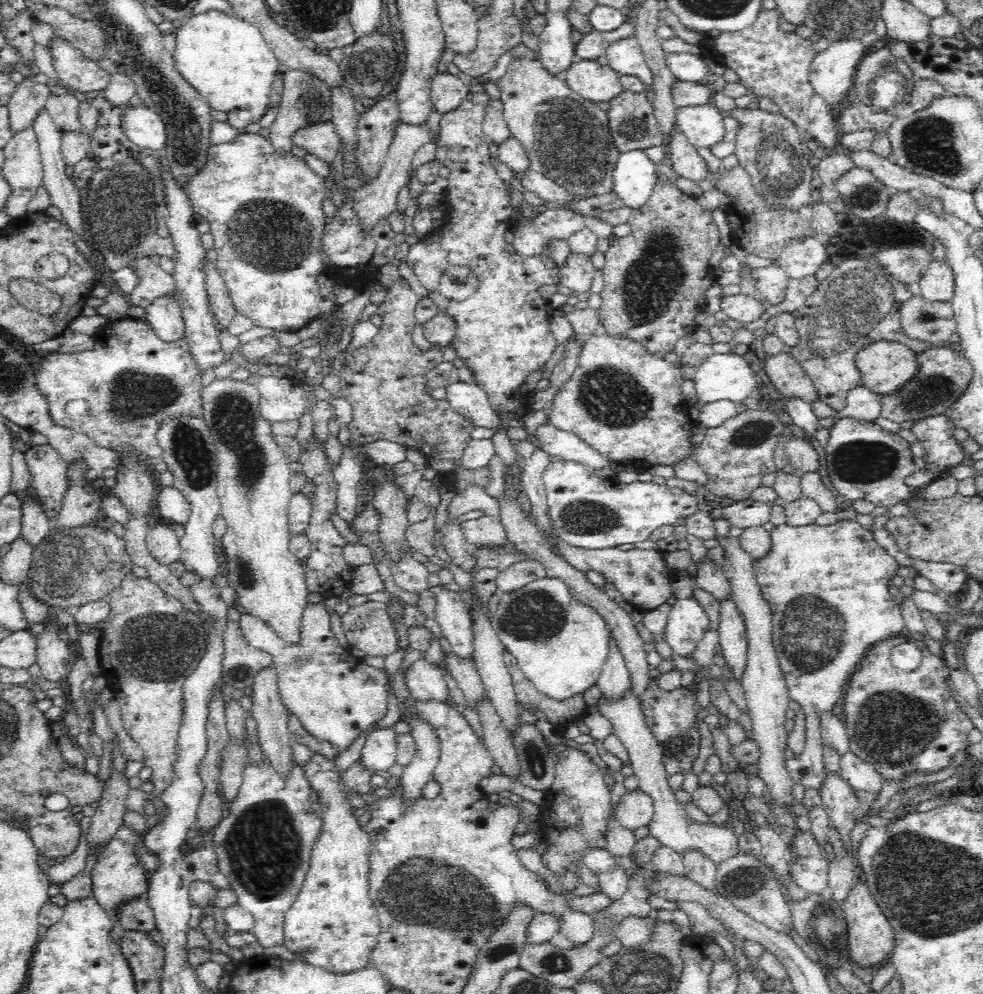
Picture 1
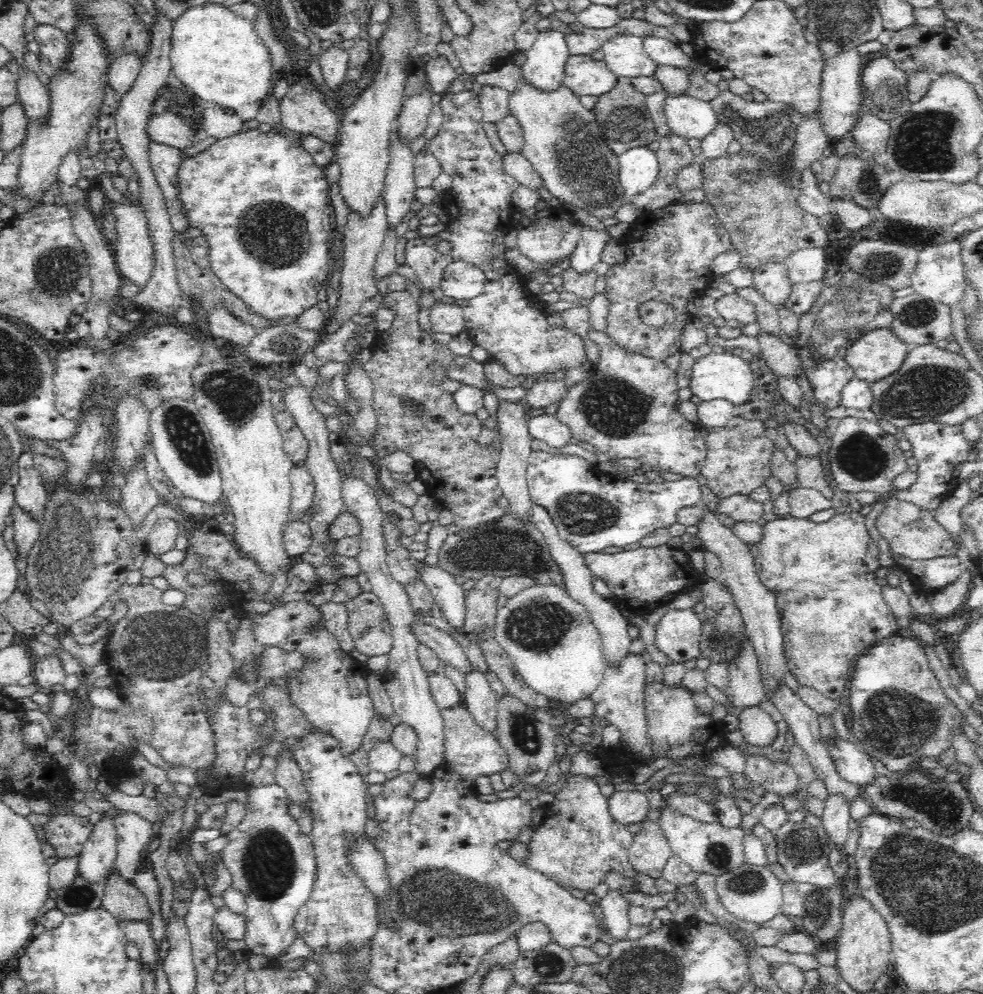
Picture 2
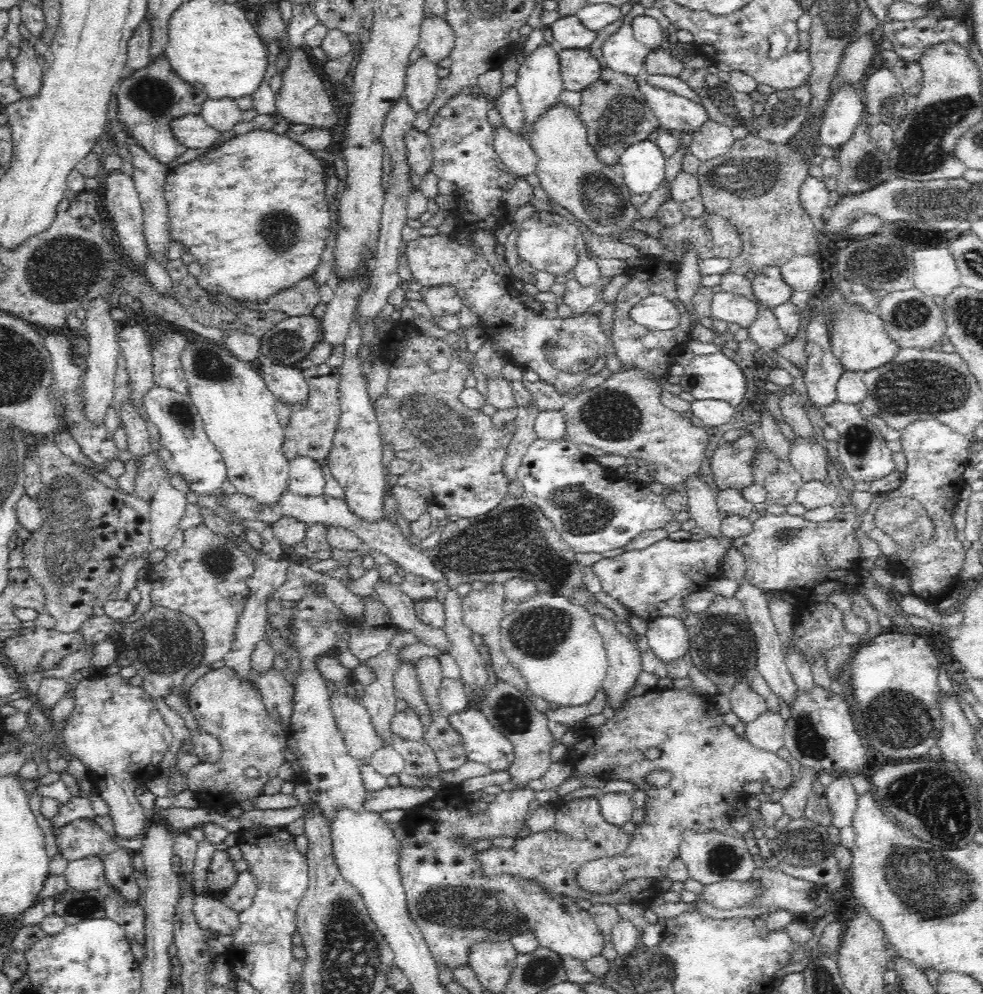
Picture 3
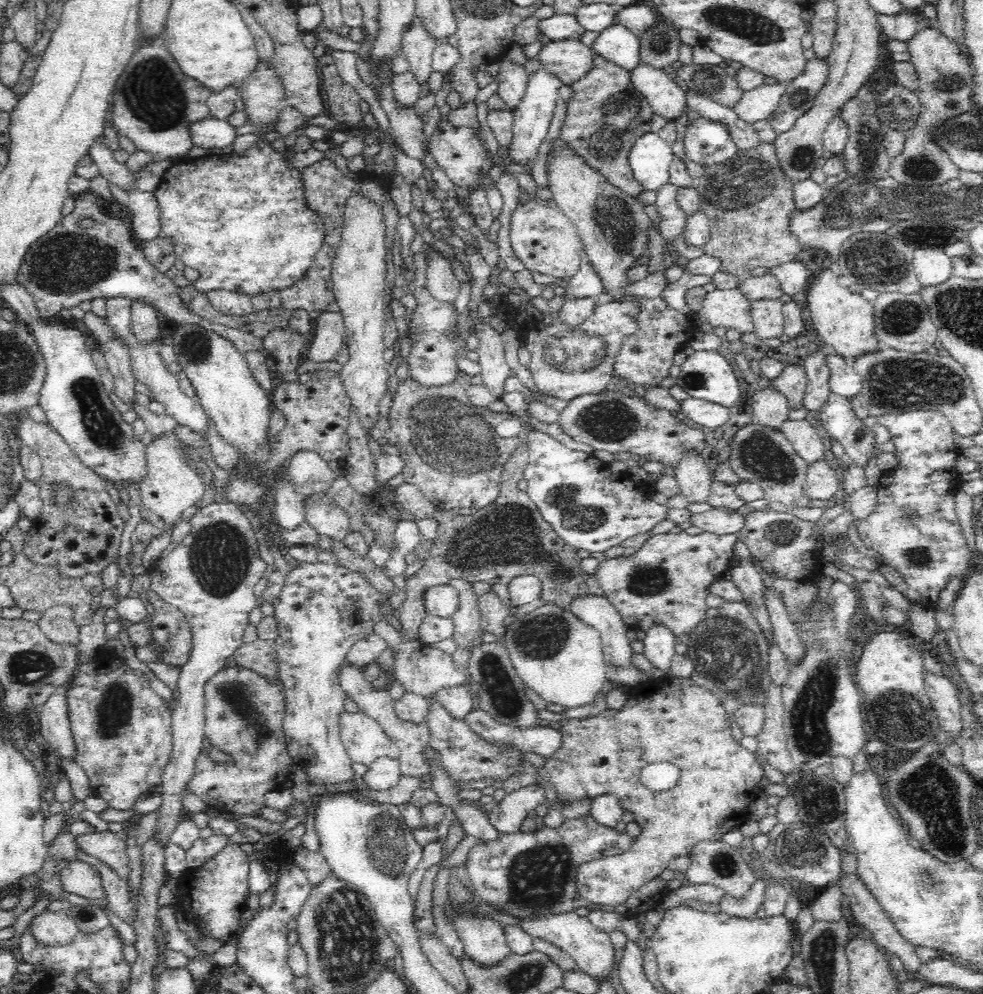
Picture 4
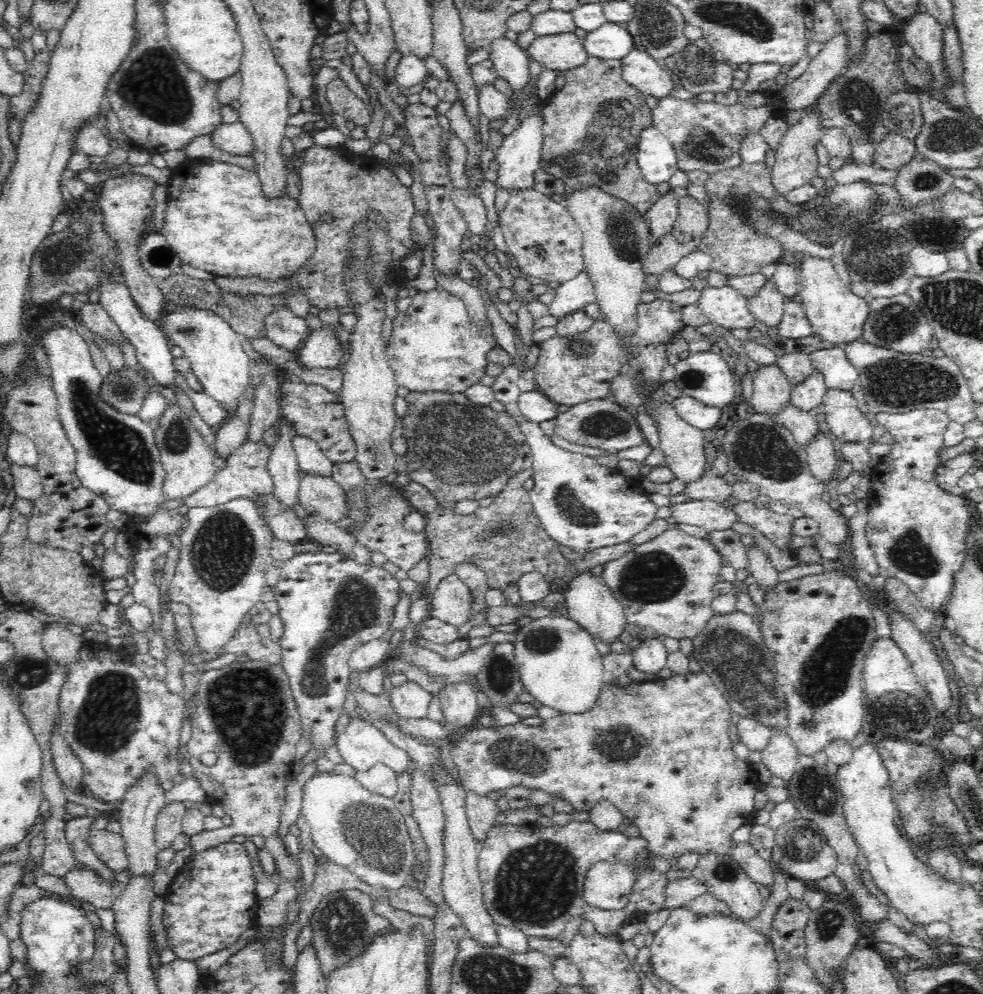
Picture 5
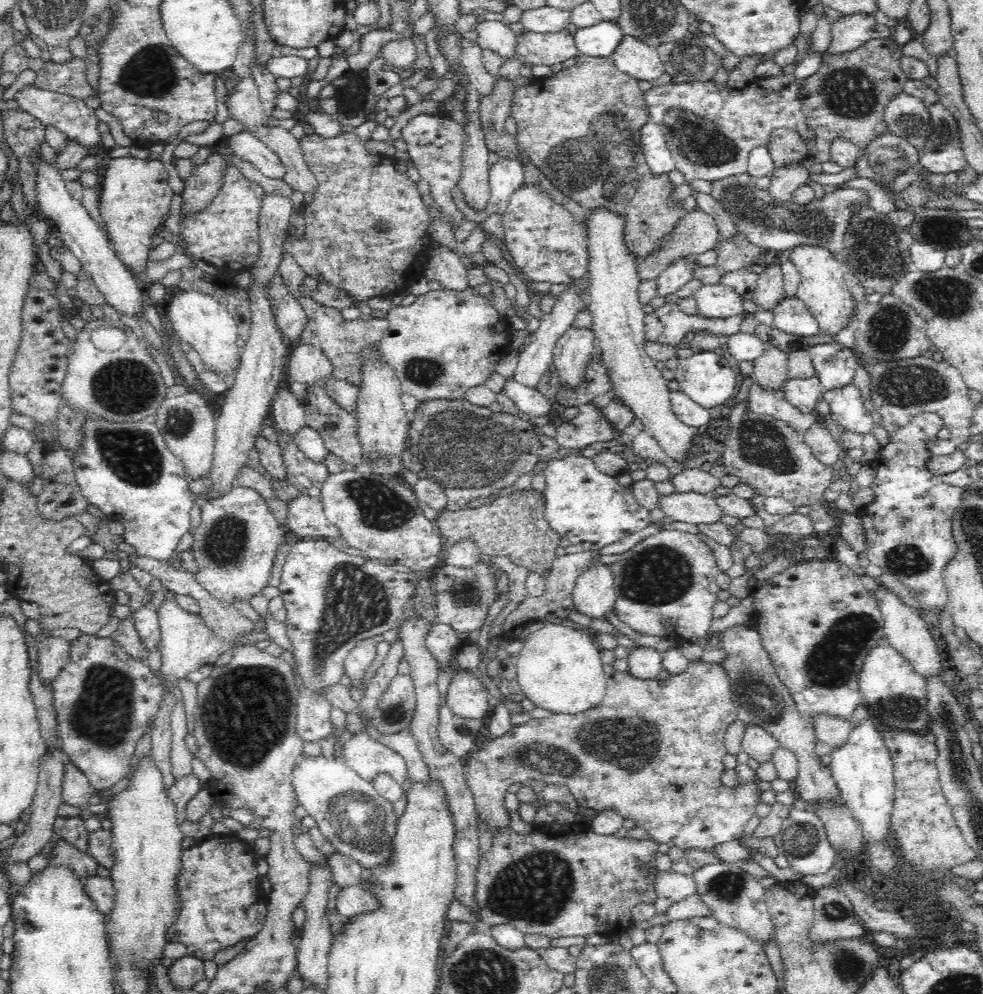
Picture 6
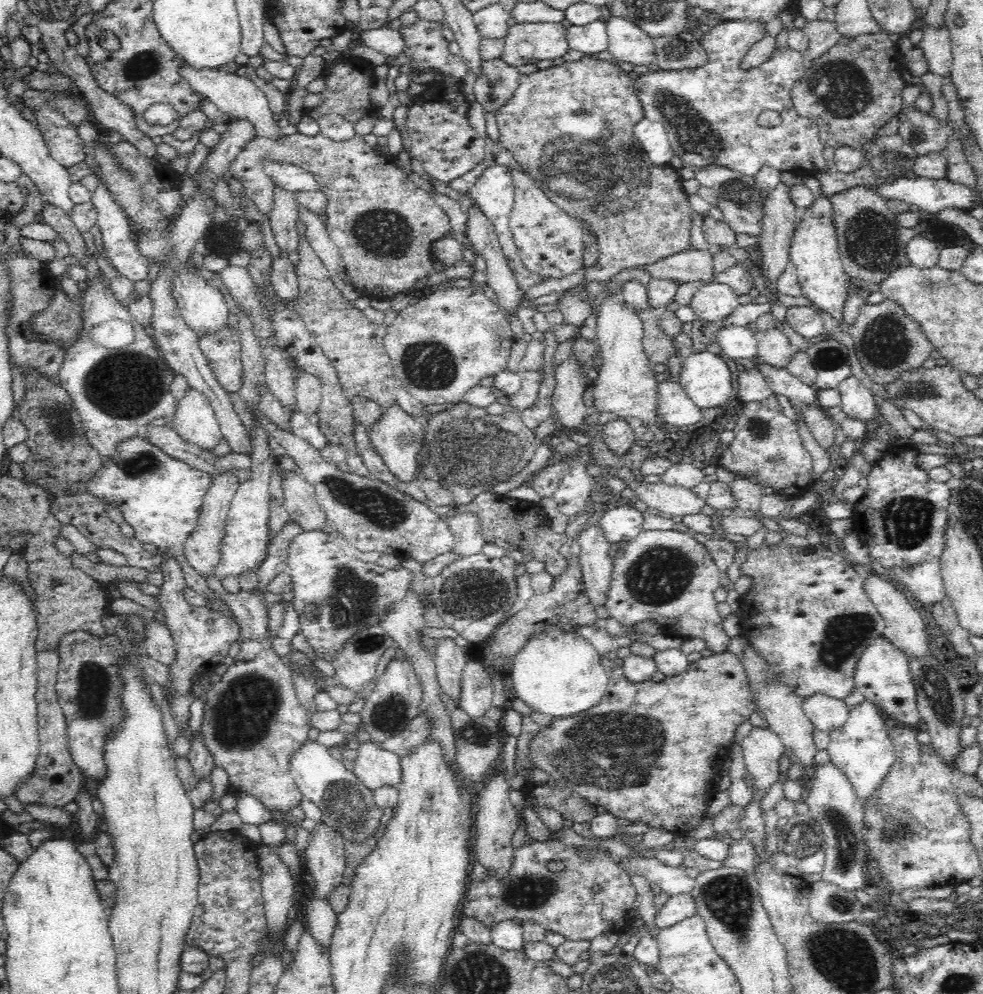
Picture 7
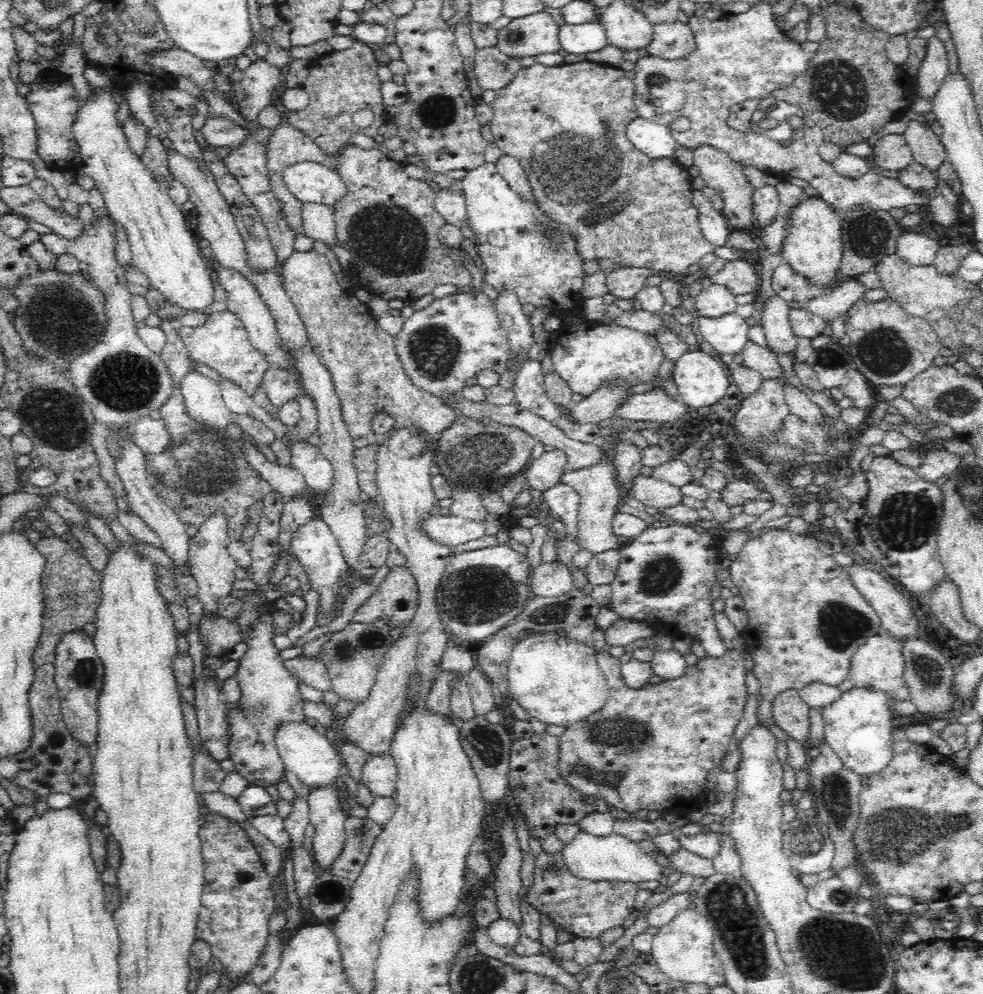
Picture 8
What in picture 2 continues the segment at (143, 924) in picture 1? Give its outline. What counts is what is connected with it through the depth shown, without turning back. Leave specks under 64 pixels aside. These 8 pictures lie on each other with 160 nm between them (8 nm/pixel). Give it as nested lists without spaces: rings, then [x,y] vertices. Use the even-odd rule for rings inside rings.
[[[111,874],[113,880],[104,889],[101,906],[120,922],[149,922],[152,916],[146,897],[132,882],[121,880],[117,874]]]

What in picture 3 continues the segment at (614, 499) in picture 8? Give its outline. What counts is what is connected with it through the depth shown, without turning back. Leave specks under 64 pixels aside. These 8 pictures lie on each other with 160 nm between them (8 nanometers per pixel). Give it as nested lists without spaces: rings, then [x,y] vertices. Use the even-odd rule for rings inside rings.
[[[595,614],[592,618],[604,640],[607,655],[607,675],[603,680],[602,692],[606,694],[608,708],[616,713],[633,697],[630,692],[636,688],[642,672],[642,652],[616,630],[614,621]]]

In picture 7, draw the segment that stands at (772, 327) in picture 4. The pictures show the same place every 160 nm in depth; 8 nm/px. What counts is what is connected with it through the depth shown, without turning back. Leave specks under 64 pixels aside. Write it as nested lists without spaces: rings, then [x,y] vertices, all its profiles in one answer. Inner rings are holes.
[[[779,182],[772,190],[766,194],[765,205],[763,206],[762,236],[757,242],[762,254],[762,265],[766,282],[773,288],[776,280],[782,276],[786,265],[790,262],[790,247],[794,236],[795,222],[799,218],[800,212],[790,196],[790,184]]]

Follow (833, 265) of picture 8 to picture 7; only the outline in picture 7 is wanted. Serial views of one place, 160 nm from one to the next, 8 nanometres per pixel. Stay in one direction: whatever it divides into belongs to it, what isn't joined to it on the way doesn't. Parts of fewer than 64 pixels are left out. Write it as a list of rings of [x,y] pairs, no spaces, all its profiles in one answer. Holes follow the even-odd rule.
[[[824,195],[815,197],[813,203],[800,212],[801,221],[795,226],[789,256],[795,264],[803,296],[814,304],[814,309],[818,308],[820,312],[842,320],[851,276],[844,270],[840,259],[839,242],[832,216],[833,206],[829,198]]]

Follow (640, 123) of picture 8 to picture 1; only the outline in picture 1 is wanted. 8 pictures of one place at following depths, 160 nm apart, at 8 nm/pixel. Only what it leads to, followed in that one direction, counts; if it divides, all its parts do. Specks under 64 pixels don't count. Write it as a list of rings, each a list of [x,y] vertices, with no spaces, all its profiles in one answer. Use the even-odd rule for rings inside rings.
[[[642,150],[619,152],[613,170],[614,192],[624,206],[639,209],[653,193],[656,181],[656,165]]]

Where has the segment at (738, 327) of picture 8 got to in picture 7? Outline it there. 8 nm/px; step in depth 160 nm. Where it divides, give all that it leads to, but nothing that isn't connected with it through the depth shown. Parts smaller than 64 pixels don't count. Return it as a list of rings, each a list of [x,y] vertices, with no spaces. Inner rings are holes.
[[[724,328],[718,329],[718,343],[726,352],[726,356],[732,360],[750,360],[755,358],[760,344],[760,336],[754,335],[754,331],[748,328]]]

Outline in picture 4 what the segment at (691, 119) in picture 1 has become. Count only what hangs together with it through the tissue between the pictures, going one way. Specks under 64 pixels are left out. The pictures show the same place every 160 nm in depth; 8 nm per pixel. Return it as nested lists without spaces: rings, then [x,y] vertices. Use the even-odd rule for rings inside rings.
[[[640,64],[632,74],[633,91],[643,95],[654,114],[673,123],[686,114],[685,88],[674,81],[670,71],[656,71]]]

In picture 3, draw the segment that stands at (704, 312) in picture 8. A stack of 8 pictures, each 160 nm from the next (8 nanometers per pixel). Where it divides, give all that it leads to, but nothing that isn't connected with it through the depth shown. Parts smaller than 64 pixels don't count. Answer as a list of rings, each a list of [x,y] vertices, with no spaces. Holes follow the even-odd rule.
[[[732,292],[713,293],[711,303],[712,319],[738,324],[747,329],[754,324],[760,310],[760,306],[756,302],[746,300],[743,296]]]

